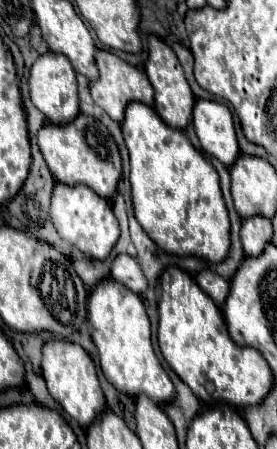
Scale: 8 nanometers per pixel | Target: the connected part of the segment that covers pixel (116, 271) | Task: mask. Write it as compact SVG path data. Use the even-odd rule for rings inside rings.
M118 255L112 263L110 273L112 273L112 279L116 279L118 283L124 283L136 295L142 295L146 291L146 279L144 279L144 275L140 271L140 265L134 257Z

